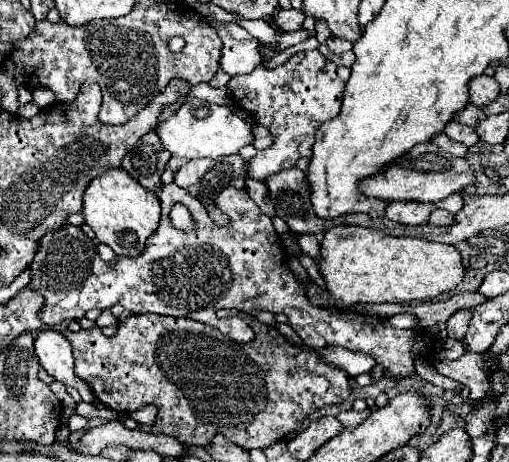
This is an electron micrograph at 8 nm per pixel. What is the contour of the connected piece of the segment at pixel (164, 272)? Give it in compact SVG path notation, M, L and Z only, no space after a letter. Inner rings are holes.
M175 182L163 186L159 200L163 208L161 222L139 256L117 256L113 262L105 262L97 252L97 244L87 238L79 226L71 224L49 230L37 242L35 258L29 264L31 280L27 288L45 300L39 310L43 324L55 326L65 320L79 320L93 308L107 310L121 304L135 314L153 312L191 318L217 328L231 340L249 342L255 336L251 326L241 318L217 318L217 310L235 308L247 314L267 310L273 314L283 312L305 344L313 348L341 346L353 352L371 354L391 376L415 374L415 362L421 354L429 364L435 360L437 342L423 330L399 330L385 318L371 320L355 310L313 306L303 284L299 284L285 266L283 244L281 238L275 236L271 218L257 208L245 190L227 186L215 198L215 206L229 216L229 226L225 228L215 226L201 200ZM175 202L191 210L197 220L195 232L181 232L169 224L169 210Z

